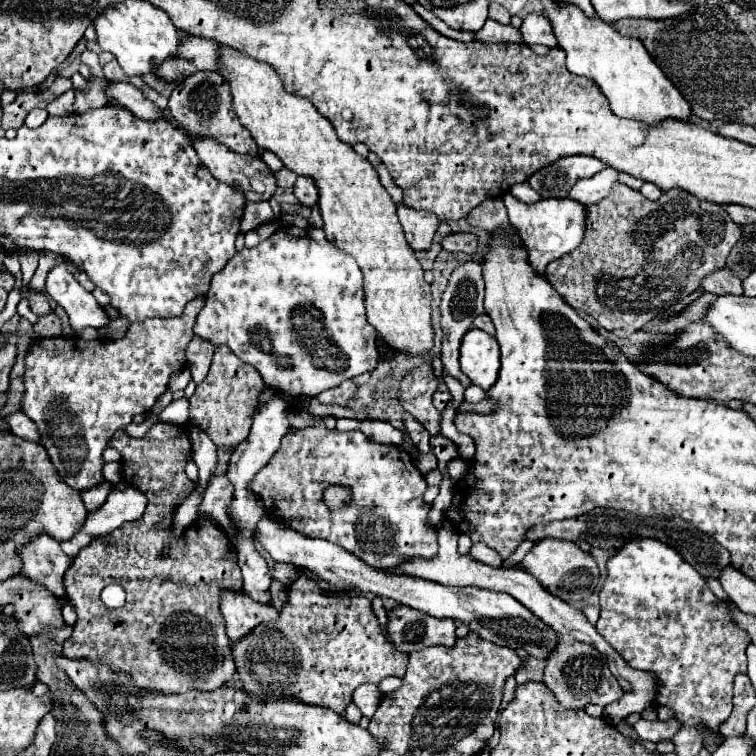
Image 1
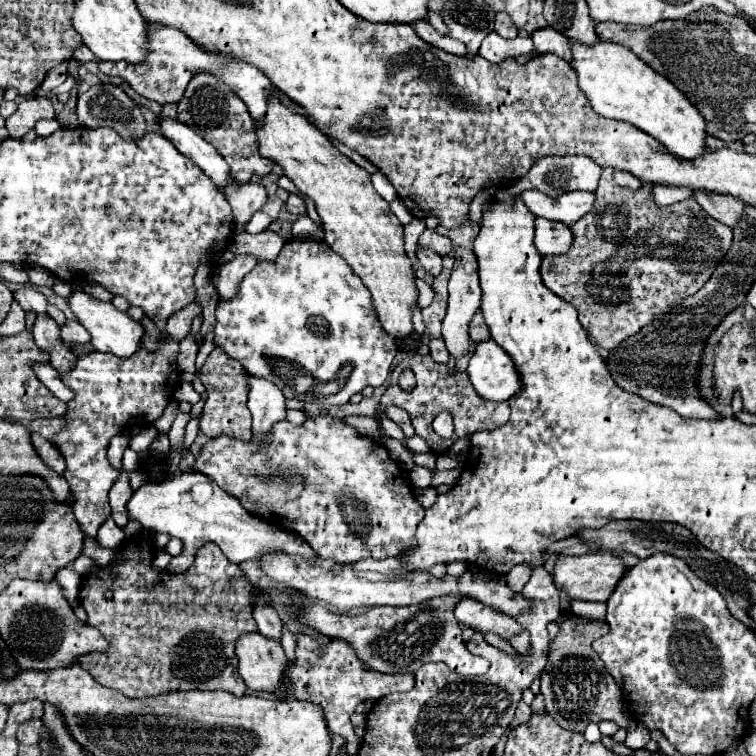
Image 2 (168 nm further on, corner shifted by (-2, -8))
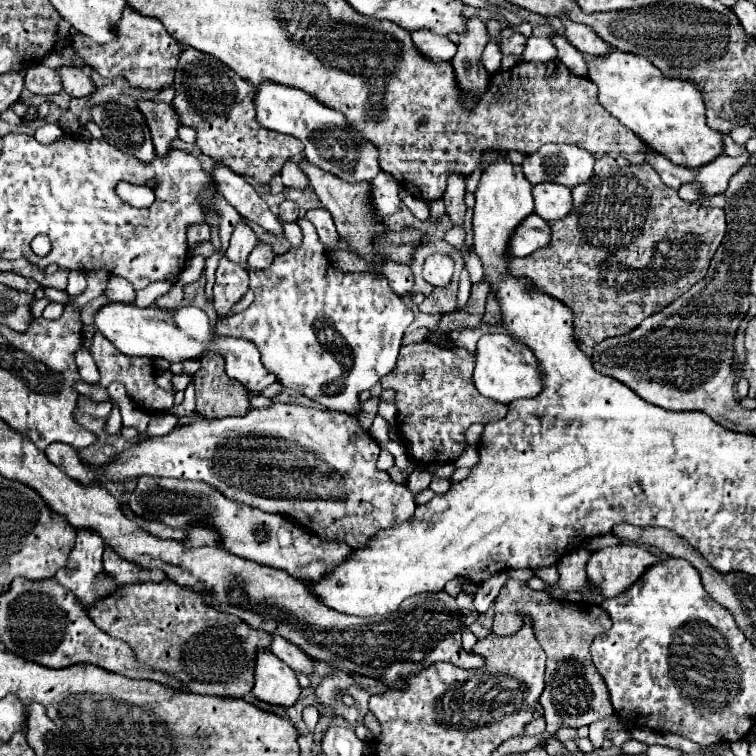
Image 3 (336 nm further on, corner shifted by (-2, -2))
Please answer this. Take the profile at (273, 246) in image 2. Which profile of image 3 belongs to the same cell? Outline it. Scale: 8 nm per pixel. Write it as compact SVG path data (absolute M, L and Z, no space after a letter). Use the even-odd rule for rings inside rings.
M258 242L256 248L252 250L252 254L248 256L248 264L250 268L268 268L274 260L274 250L272 246L264 244L264 242Z

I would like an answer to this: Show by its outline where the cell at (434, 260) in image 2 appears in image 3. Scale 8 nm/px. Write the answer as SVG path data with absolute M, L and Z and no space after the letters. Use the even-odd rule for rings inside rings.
M428 256L424 262L422 276L432 286L446 286L452 278L454 262L450 256Z

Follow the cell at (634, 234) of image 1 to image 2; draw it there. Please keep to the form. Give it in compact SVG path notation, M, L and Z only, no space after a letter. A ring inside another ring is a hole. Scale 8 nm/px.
M604 168L596 188L596 202L588 214L570 226L574 242L566 254L544 256L540 276L548 290L566 300L578 310L580 324L588 336L606 350L616 348L620 342L636 334L642 326L670 312L684 298L698 292L712 276L720 258L732 242L732 228L722 226L698 206L694 196L672 206L652 204L652 186L644 184L638 190L622 188L612 178L614 168Z

